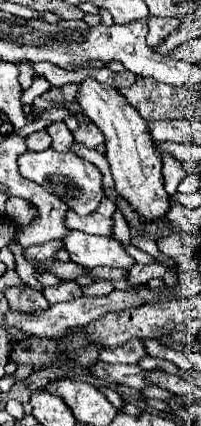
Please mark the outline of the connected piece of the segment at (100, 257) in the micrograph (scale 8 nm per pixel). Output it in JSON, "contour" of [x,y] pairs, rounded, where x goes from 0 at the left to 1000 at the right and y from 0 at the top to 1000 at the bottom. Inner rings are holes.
{"contour":[[[343,542],[333,566],[303,561],[353,599],[353,613],[413,622],[413,627],[612,627],[642,631],[672,622],[672,613],[622,594],[622,585],[592,575],[562,556],[483,556],[433,552],[413,542]]]}

